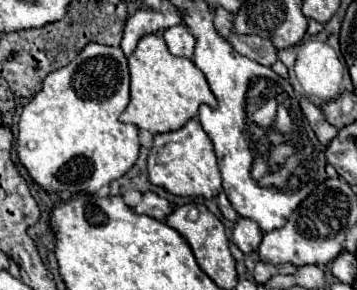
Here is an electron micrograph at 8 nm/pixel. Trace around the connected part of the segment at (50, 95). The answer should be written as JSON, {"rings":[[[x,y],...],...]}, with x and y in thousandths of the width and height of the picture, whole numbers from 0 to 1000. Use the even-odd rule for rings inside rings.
{"rings":[[[246,148],[207,210],[185,231],[140,252],[118,314],[67,362],[50,417],[50,541],[78,583],[84,610],[129,659],[168,659],[185,631],[202,631],[202,659],[269,666],[308,624],[336,617],[387,548],[387,438],[336,424],[336,390],[364,348],[364,252],[359,203],[336,162]]]}

